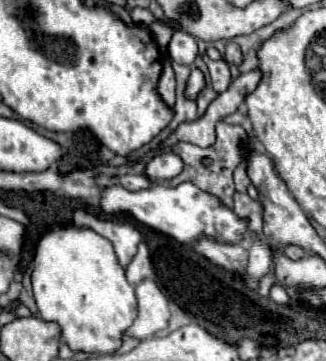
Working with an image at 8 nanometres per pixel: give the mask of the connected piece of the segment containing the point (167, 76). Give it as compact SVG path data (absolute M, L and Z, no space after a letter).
M164 60L164 66L162 66L162 74L160 74L160 80L158 80L158 94L162 98L162 102L168 106L168 108L174 108L174 72L172 72L172 66L168 60Z

